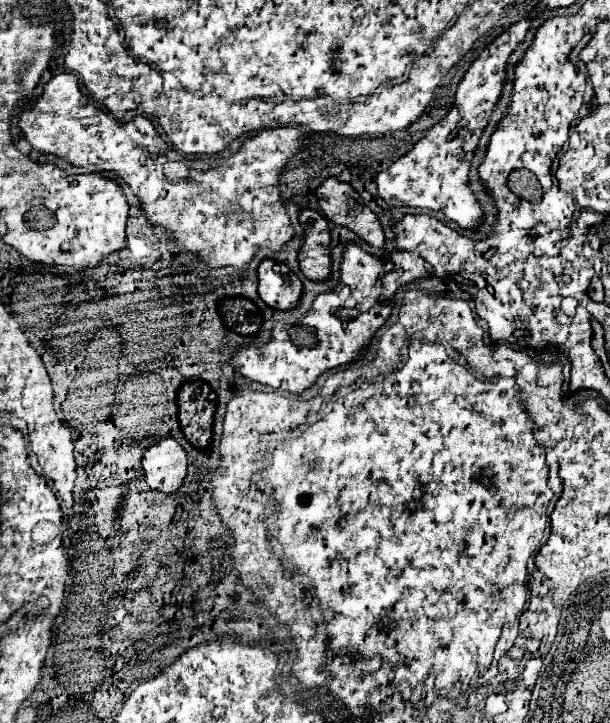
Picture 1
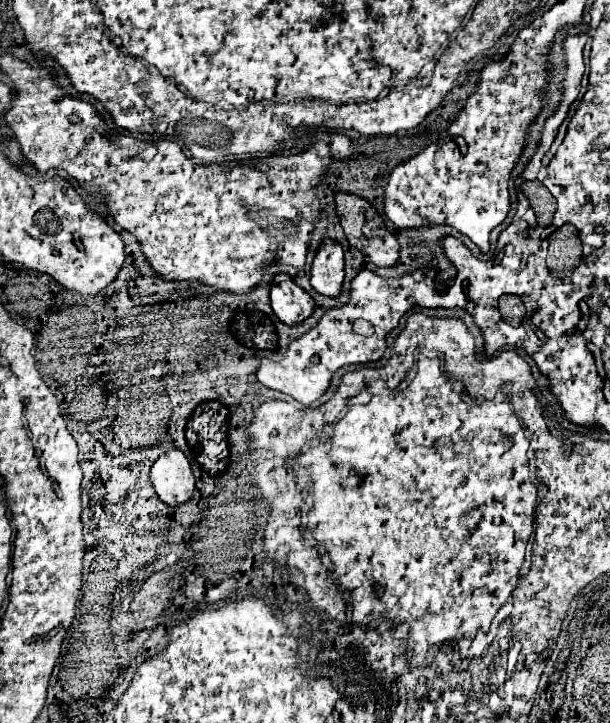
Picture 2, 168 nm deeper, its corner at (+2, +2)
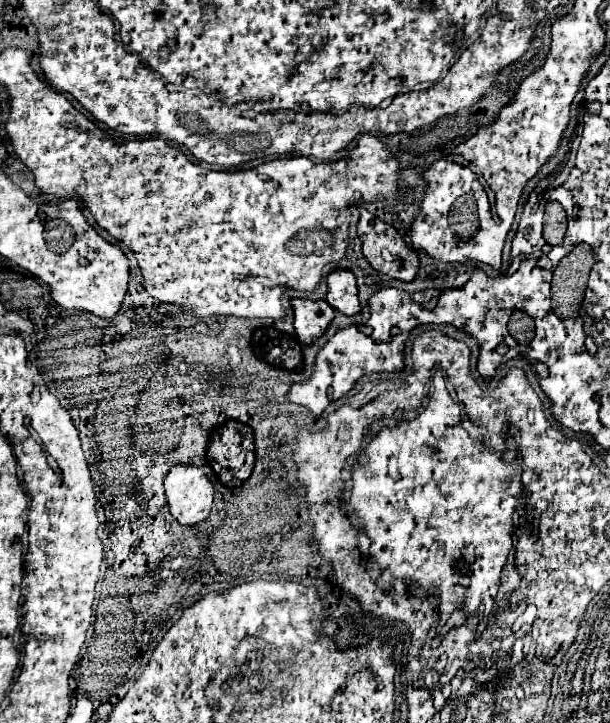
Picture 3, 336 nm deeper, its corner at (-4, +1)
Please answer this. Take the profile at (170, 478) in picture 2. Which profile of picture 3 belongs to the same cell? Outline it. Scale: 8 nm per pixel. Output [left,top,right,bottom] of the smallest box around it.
[165,466,213,526]

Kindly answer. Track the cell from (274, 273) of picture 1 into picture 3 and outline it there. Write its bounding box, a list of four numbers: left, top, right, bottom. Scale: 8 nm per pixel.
[291,300,335,346]

